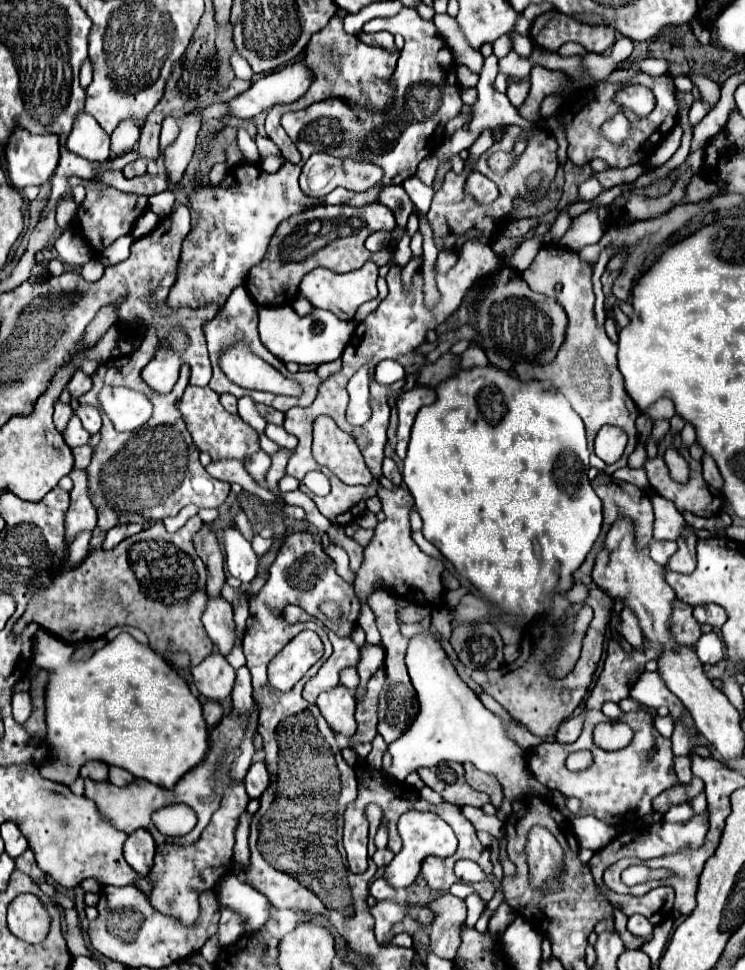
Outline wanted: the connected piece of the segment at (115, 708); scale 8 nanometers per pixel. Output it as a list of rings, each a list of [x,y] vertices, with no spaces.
[[[39,628],[37,638],[33,638],[33,664],[49,670],[49,686],[45,694],[45,722],[51,758],[39,766],[43,778],[69,786],[71,774],[89,760],[101,760],[109,766],[119,766],[129,770],[135,778],[145,778],[157,786],[173,788],[177,780],[195,768],[209,750],[207,724],[201,716],[201,702],[191,694],[187,682],[149,646],[139,644],[129,634],[119,634],[115,640],[107,642],[87,660],[73,662],[67,658],[67,642]]]

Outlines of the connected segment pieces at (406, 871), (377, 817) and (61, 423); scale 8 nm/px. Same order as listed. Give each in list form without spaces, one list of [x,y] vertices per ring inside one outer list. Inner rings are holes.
[[[411,810],[411,812],[405,812],[401,818],[399,818],[399,836],[403,840],[403,848],[401,852],[391,860],[391,864],[385,868],[385,874],[383,878],[393,886],[393,888],[407,888],[413,884],[413,880],[417,878],[419,874],[419,868],[421,868],[421,862],[429,856],[429,854],[435,854],[439,858],[445,858],[445,856],[453,856],[455,850],[457,850],[457,838],[453,834],[453,830],[447,826],[445,820],[441,820],[437,814],[433,812],[417,812],[417,810]]]
[[[370,804],[366,807],[365,813],[367,820],[369,820],[369,842],[368,842],[368,855],[371,859],[373,854],[376,852],[377,848],[374,844],[375,834],[377,833],[377,828],[379,828],[379,822],[381,822],[383,813],[377,804]]]
[[[57,402],[55,406],[55,428],[63,434],[65,432],[65,426],[69,422],[69,418],[73,416],[73,410],[69,404],[63,404],[63,402]]]

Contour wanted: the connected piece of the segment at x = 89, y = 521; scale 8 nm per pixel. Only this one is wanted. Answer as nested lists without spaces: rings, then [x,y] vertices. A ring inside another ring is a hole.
[[[71,470],[69,478],[73,480],[73,490],[69,510],[65,512],[65,540],[73,542],[79,532],[97,526],[97,510],[91,502],[85,470]]]

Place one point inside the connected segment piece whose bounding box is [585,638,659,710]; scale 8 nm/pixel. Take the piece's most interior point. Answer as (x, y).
(621, 671)

